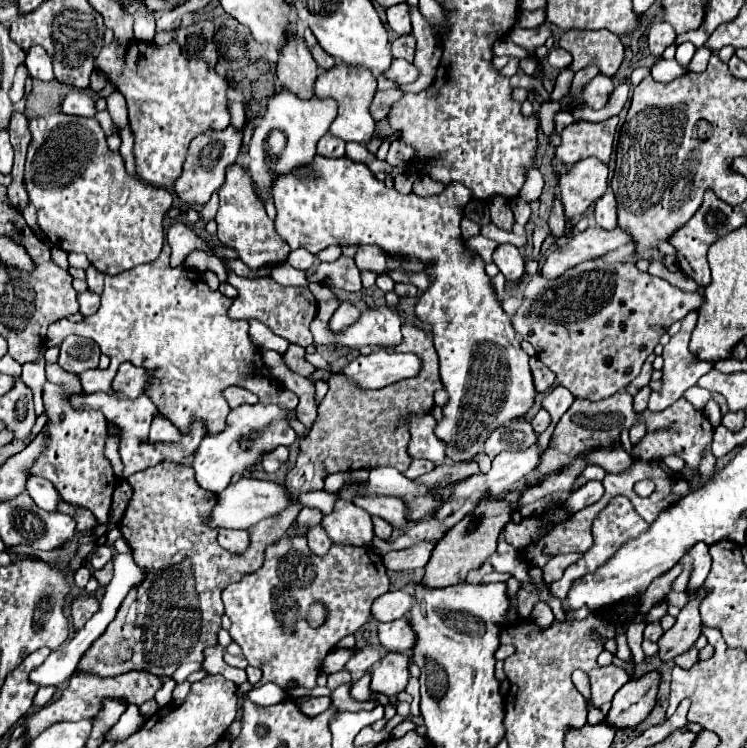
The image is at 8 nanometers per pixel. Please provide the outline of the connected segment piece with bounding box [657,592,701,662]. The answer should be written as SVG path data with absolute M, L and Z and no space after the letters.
M691 592L689 594L689 604L679 612L677 622L671 630L667 630L659 638L659 658L663 662L673 660L675 656L685 654L691 650L701 636L701 616L699 616L699 600L701 596Z

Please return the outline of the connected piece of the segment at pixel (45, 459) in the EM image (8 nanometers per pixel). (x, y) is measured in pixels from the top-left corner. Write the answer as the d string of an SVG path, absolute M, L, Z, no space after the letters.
M51 382L43 386L43 402L49 418L47 424L51 440L31 472L39 478L49 480L65 502L91 510L95 518L101 524L105 524L111 512L111 494L117 486L117 476L113 474L111 462L105 456L105 442L107 442L105 416L97 410L73 410L63 392Z

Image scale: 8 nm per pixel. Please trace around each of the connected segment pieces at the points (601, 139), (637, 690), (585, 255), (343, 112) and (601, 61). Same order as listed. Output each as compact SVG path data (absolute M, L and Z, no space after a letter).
M617 116L605 122L587 122L587 120L573 122L569 130L563 130L561 144L557 146L555 156L565 166L573 166L581 158L589 158L589 156L607 164L613 150L617 122L619 122Z
M651 670L641 678L633 676L613 696L613 704L609 714L605 716L605 722L615 730L639 726L655 706L659 684L661 674L657 670Z
M589 226L585 232L577 232L575 238L567 246L561 246L553 254L547 256L547 260L541 268L541 276L545 280L555 280L565 270L569 270L585 260L601 258L607 252L611 252L627 242L631 242L631 238L621 228L607 232L607 230L599 230L599 226Z
M337 64L325 74L321 74L315 82L315 96L321 100L333 98L339 106L339 114L333 120L329 132L345 142L367 144L375 134L375 120L369 112L369 104L375 96L375 90L377 90L377 80L369 70L357 70L357 68L349 68L347 64Z
M579 30L563 32L559 46L571 52L571 68L577 72L587 66L597 66L603 76L613 76L623 60L625 48L617 34L609 30Z

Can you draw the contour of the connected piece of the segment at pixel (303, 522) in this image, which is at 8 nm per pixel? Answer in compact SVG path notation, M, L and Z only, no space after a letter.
M301 510L297 516L297 526L301 528L311 528L317 526L323 520L323 514L319 514L319 510Z

